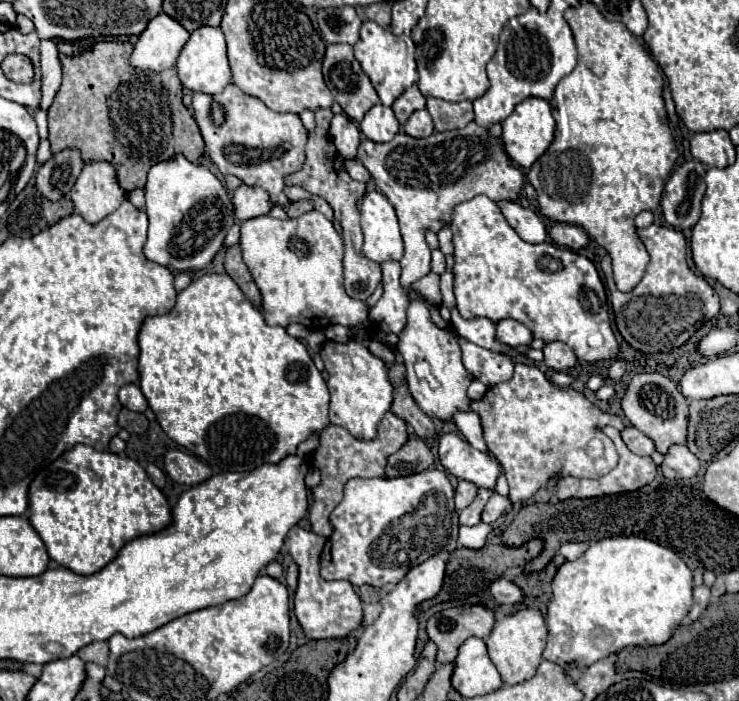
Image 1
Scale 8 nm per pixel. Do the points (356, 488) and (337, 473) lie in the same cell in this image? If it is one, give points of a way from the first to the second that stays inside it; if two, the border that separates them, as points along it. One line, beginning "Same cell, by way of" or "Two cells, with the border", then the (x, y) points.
Two cells, with the border (327, 538), (334, 531), (330, 520), (331, 513), (343, 500), (347, 481), (354, 478), (386, 477)

